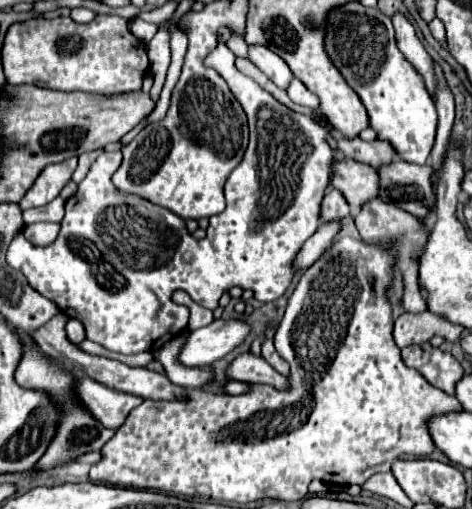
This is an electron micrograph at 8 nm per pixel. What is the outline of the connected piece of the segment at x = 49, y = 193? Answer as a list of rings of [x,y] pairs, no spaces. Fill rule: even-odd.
[[[64,160],[62,164],[46,166],[42,174],[36,178],[34,186],[22,198],[20,208],[26,210],[32,206],[46,206],[48,202],[52,202],[70,180],[74,168],[76,168],[76,160]]]

